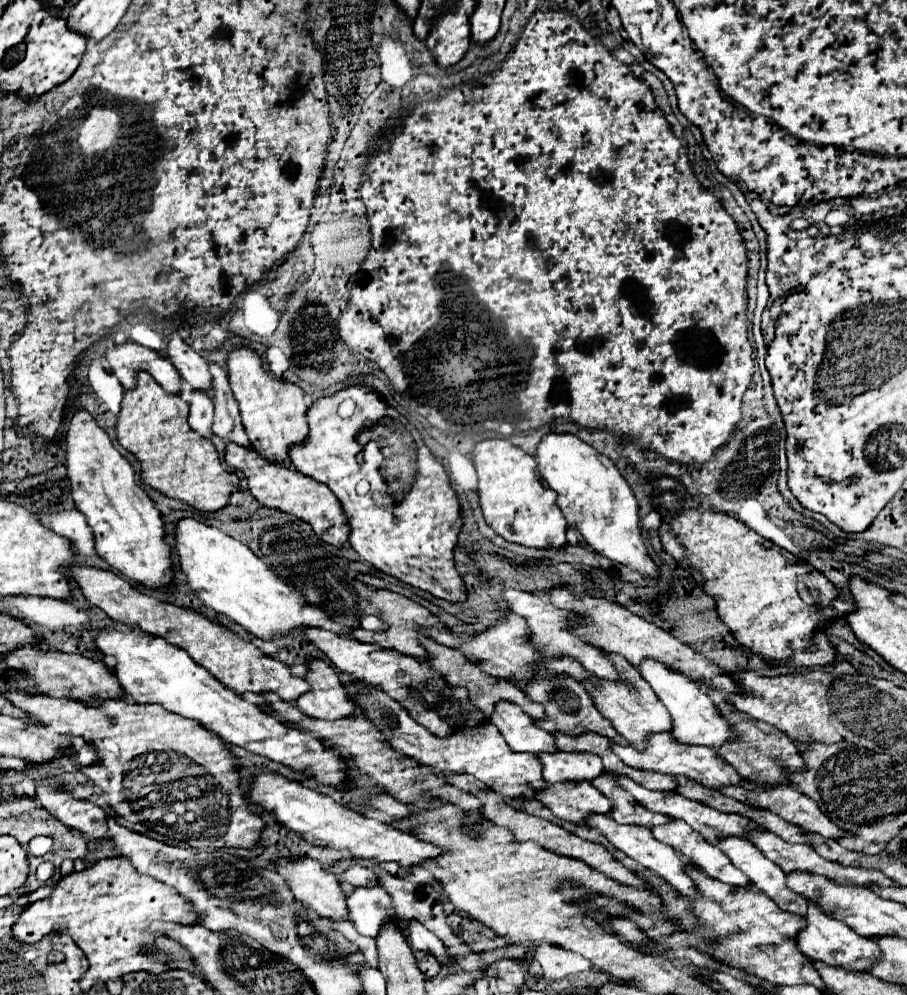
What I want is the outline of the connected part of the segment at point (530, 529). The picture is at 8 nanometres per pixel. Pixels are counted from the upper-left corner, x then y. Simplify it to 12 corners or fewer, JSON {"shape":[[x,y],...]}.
{"shape":[[484,438],[470,458],[486,524],[532,548],[566,544],[534,456]]}

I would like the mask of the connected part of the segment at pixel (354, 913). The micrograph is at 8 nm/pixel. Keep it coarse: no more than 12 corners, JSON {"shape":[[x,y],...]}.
{"shape":[[376,886],[346,892],[348,920],[362,936],[376,936],[396,918],[392,900]]}

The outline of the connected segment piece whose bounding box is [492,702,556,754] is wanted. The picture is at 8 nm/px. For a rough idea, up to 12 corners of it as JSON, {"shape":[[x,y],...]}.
{"shape":[[512,702],[492,724],[514,752],[556,752],[554,738]]}

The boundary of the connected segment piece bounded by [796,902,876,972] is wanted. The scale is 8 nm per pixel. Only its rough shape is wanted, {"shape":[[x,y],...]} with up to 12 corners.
{"shape":[[808,902],[804,956],[868,970],[876,946]]}

